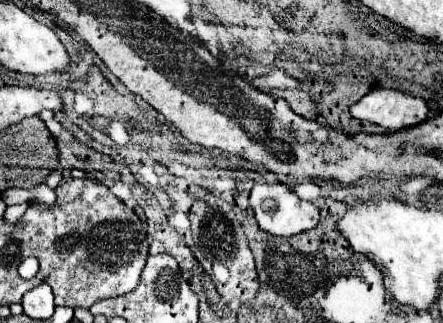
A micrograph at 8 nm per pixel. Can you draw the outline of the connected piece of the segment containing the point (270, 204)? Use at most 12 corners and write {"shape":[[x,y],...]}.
{"shape":[[254,183],[258,227],[292,237],[318,225],[318,207],[288,185]]}

